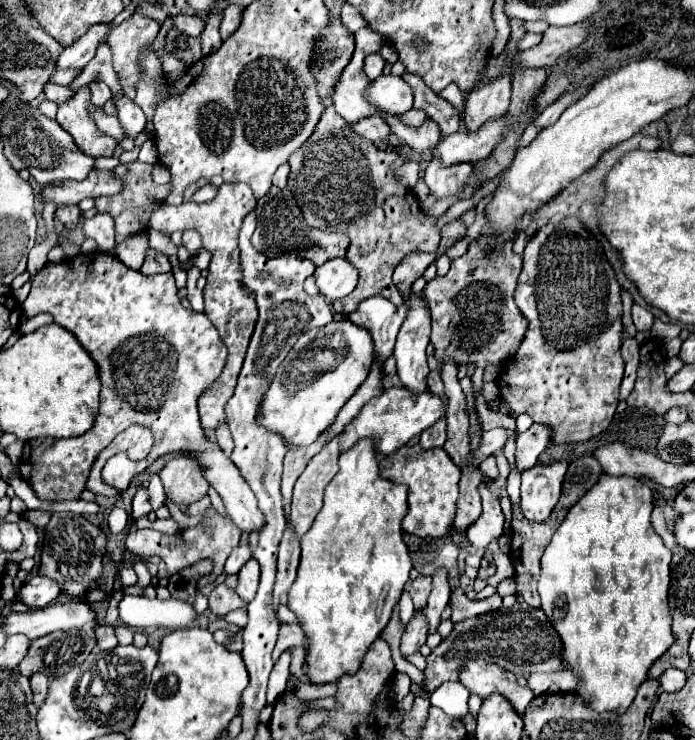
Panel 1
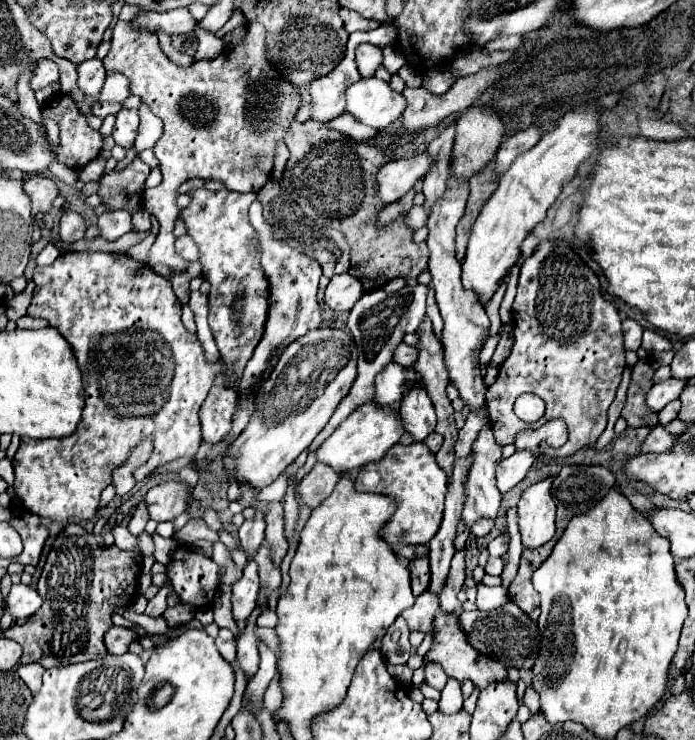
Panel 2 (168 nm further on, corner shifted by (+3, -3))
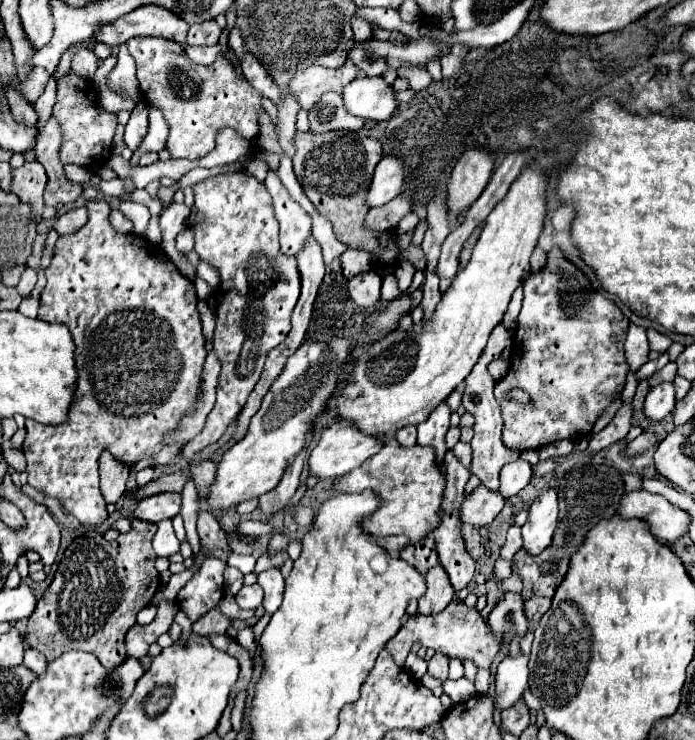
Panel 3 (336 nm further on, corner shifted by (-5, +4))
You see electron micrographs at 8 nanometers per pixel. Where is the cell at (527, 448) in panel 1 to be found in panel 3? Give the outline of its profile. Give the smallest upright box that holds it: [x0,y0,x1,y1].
[499,460,531,498]

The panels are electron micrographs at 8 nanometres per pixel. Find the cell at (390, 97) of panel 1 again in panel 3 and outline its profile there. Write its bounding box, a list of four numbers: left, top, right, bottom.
[345,76,397,120]

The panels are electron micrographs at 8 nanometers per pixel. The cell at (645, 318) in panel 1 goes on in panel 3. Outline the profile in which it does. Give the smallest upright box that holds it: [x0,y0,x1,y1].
[625,324,649,370]

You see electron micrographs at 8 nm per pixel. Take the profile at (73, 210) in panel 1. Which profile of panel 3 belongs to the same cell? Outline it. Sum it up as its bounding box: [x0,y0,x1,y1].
[53,206,87,236]

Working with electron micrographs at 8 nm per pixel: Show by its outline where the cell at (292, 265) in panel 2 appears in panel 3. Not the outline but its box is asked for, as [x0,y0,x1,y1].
[265,170,311,258]

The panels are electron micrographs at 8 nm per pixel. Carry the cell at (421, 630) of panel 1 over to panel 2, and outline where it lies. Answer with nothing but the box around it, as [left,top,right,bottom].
[401,593,439,633]

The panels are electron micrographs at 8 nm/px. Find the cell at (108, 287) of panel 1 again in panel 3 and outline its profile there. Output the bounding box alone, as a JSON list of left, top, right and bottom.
[23,200,207,526]

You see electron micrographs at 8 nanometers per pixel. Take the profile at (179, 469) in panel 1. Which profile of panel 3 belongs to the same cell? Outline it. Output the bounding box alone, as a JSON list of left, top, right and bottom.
[135,492,181,522]

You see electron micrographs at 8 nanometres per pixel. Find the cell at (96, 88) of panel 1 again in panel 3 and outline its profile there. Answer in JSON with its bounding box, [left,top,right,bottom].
[71,48,99,80]

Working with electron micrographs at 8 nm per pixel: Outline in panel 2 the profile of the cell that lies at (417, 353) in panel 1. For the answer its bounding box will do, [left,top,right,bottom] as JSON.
[399,385,437,441]

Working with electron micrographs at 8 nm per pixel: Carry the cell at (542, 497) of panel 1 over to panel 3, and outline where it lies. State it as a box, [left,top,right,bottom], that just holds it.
[521,488,559,554]

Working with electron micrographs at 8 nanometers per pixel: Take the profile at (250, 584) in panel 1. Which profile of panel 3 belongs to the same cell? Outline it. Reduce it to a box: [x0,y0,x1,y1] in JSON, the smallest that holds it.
[235,584,263,610]

